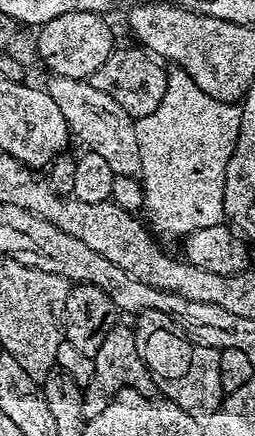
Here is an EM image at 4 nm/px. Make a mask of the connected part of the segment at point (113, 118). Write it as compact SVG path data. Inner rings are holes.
M56 75L48 78L50 81L43 85L45 92L55 99L59 111L63 111L63 119L67 119L69 132L85 144L88 152L100 155L111 167L114 175L119 177L133 177L140 174L141 160L139 159L139 141L137 139L137 126L134 118L130 117L111 95L103 95L103 91L95 91L88 80L76 77L59 77Z

